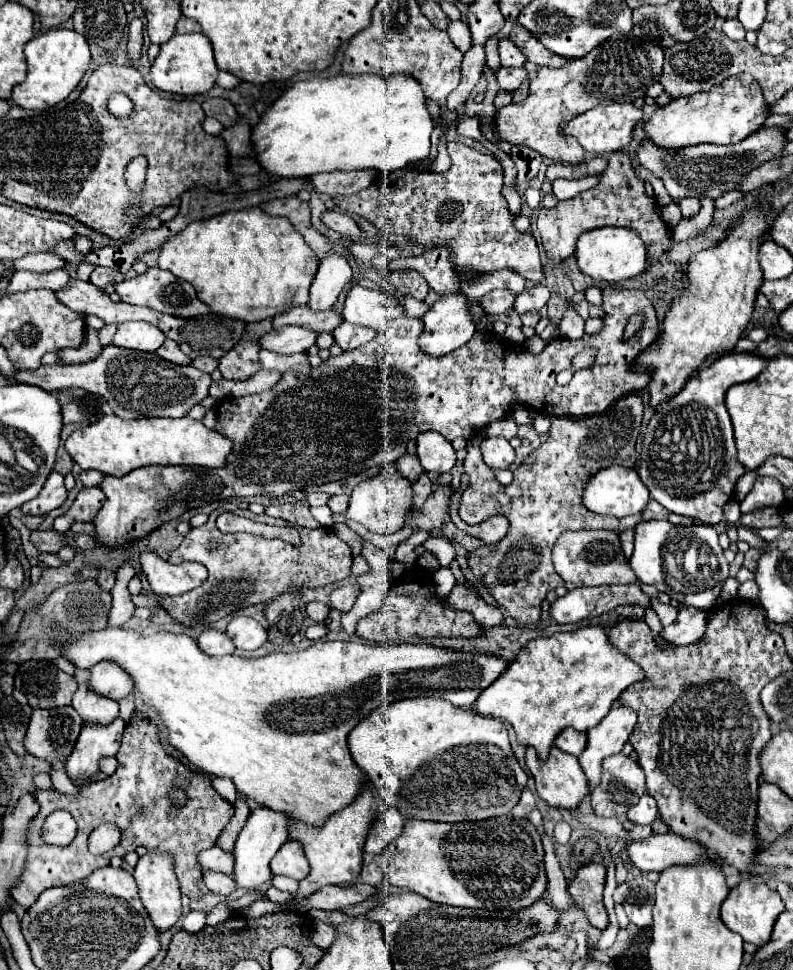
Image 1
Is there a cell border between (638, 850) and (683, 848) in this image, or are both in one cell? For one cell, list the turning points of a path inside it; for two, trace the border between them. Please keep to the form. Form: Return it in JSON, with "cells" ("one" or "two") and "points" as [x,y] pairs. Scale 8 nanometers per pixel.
{"cells":"one","points":[[660,852]]}

